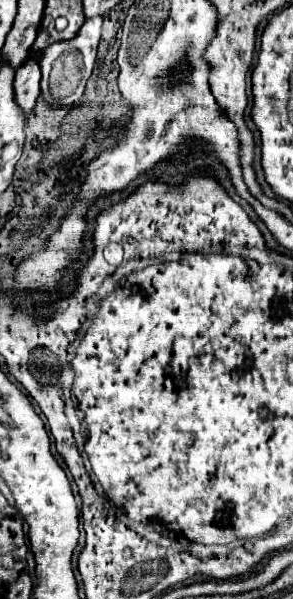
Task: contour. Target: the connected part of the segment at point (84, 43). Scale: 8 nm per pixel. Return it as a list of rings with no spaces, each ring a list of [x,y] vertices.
[[[101,17],[87,19],[79,29],[79,35],[71,39],[71,43],[55,43],[55,47],[47,47],[47,55],[39,61],[41,67],[41,101],[49,105],[73,105],[85,91],[85,83],[93,71],[97,45],[101,39]]]

